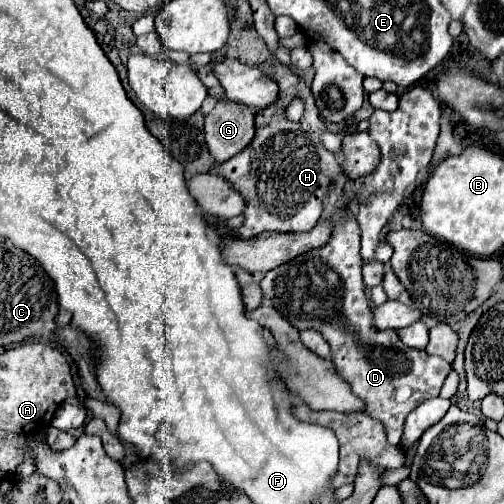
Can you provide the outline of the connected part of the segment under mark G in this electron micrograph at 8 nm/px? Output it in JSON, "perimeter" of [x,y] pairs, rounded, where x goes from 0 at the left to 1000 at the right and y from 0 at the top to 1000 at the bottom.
{"perimeter":[[[437,198],[405,238],[405,270],[429,321],[448,321],[504,274],[504,222],[492,210]]]}

